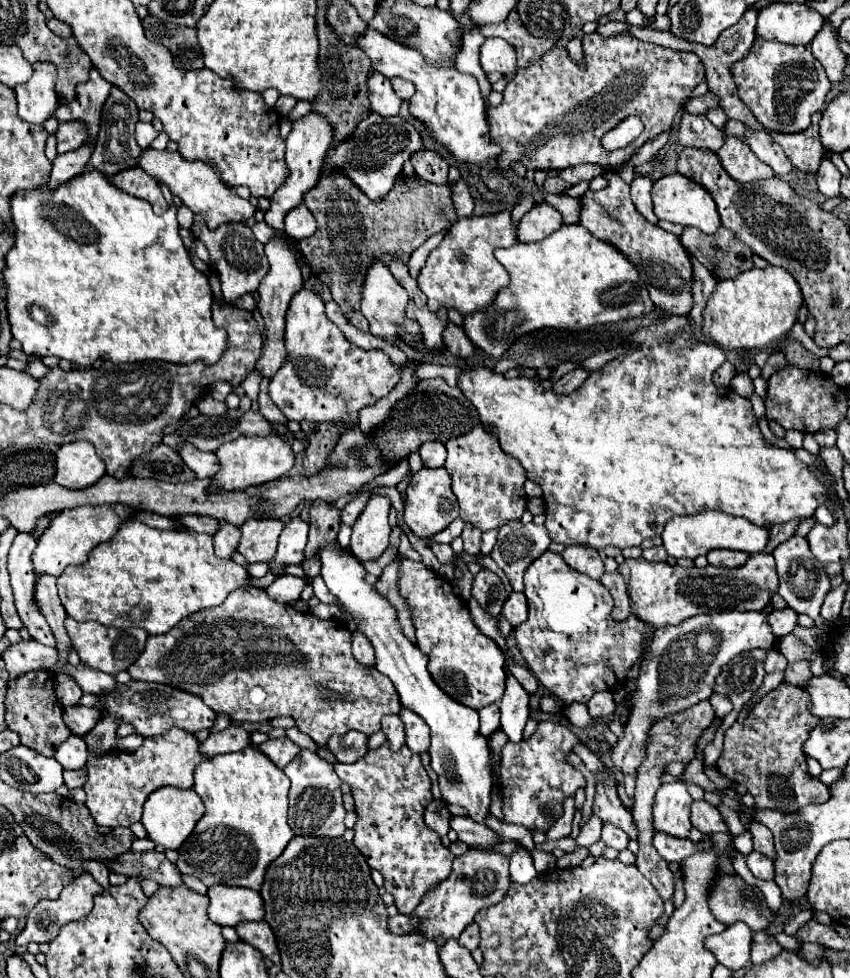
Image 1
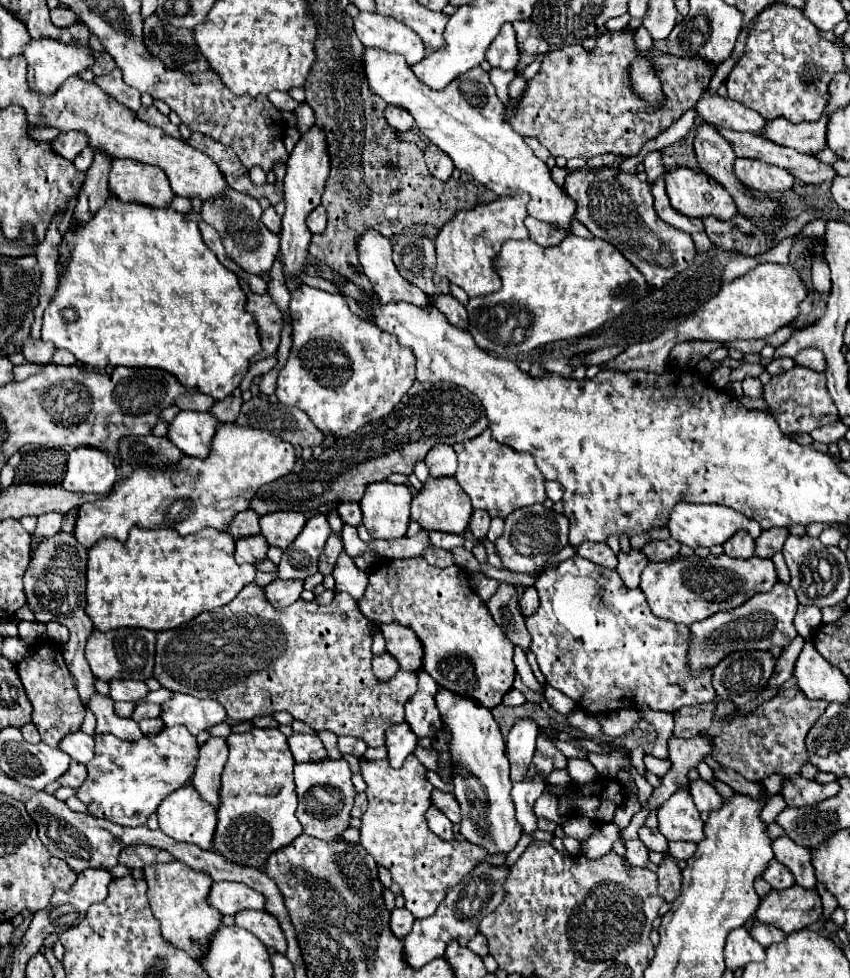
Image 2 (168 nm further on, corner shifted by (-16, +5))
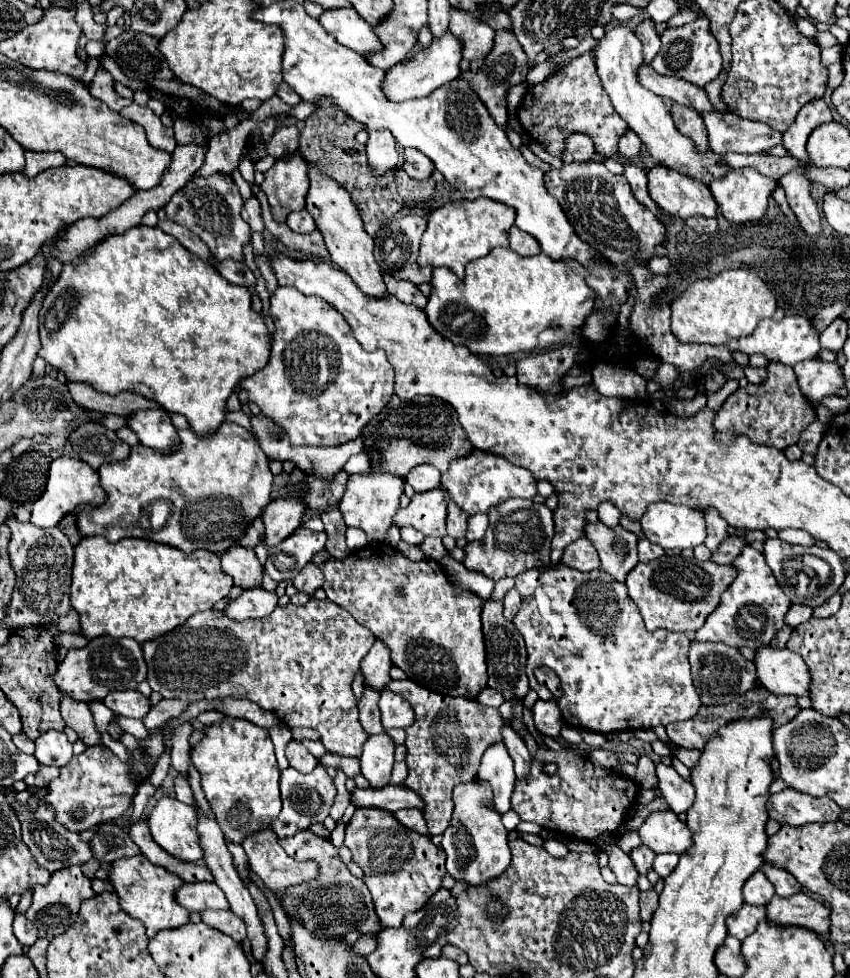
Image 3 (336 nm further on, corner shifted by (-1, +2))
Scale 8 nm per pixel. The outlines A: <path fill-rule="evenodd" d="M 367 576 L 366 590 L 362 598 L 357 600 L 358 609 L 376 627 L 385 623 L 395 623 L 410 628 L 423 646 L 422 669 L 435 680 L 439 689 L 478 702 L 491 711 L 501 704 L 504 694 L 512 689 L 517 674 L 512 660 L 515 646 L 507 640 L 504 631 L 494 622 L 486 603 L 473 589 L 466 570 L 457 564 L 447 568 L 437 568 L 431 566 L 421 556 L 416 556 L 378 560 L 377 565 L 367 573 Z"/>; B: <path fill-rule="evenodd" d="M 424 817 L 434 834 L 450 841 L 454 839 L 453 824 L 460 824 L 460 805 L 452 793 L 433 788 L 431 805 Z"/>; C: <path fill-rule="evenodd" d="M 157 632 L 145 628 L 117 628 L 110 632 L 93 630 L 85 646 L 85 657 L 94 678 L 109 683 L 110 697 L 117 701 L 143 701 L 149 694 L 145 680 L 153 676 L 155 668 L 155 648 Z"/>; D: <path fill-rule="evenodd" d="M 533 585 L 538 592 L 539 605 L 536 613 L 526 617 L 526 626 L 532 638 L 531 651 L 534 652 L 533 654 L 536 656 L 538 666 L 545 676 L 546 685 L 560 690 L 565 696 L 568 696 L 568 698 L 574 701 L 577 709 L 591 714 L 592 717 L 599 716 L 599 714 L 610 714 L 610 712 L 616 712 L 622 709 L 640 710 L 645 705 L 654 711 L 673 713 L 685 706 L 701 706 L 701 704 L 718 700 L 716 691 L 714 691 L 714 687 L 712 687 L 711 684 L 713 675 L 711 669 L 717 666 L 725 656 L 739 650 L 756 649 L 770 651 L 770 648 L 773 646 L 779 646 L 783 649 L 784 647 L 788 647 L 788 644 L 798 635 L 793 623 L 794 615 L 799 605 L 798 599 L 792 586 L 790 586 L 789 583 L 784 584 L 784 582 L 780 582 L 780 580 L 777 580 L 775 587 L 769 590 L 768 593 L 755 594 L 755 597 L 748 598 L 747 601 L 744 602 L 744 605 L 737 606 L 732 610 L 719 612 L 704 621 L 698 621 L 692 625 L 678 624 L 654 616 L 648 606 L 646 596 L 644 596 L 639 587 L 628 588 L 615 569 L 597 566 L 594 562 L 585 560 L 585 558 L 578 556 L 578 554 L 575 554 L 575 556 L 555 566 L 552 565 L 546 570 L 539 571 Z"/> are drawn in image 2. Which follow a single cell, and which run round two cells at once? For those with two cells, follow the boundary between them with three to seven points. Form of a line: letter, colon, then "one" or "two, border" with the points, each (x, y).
A: one
B: two, border (431, 805), (434, 805), (453, 823)
C: two, border (143, 681), (112, 679), (108, 682)
D: two, border (689, 625), (691, 634), (686, 655), (688, 664), (693, 669), (710, 669)

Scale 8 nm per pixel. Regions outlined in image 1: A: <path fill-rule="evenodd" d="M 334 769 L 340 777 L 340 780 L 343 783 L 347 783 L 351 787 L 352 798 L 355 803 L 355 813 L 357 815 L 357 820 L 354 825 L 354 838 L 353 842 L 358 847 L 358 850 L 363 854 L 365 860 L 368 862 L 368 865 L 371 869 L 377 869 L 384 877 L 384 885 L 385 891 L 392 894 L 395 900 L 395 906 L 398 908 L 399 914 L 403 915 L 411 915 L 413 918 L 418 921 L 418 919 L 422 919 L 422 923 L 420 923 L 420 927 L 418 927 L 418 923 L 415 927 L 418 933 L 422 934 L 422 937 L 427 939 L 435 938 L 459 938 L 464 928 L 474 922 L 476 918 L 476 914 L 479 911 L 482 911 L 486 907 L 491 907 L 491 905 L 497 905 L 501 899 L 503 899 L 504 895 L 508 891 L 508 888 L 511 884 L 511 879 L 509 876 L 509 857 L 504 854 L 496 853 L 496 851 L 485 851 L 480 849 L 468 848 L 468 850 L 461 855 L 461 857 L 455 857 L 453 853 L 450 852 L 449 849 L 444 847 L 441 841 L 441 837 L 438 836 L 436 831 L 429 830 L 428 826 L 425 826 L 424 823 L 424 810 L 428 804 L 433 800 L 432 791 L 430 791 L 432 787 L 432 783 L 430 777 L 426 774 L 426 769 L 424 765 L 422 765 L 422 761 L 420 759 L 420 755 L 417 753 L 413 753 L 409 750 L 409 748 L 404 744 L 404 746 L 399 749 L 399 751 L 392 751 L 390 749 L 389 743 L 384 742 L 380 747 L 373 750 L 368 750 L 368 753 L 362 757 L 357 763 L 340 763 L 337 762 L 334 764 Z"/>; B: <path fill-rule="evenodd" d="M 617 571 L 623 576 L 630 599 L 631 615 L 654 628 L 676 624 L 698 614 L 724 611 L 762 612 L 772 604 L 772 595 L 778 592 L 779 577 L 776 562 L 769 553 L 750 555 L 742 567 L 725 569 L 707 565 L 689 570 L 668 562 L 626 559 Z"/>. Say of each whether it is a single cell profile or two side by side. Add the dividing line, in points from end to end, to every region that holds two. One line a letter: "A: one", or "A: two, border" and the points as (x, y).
A: two, border (455, 857), (452, 860), (451, 871), (422, 897), (411, 914)
B: one

